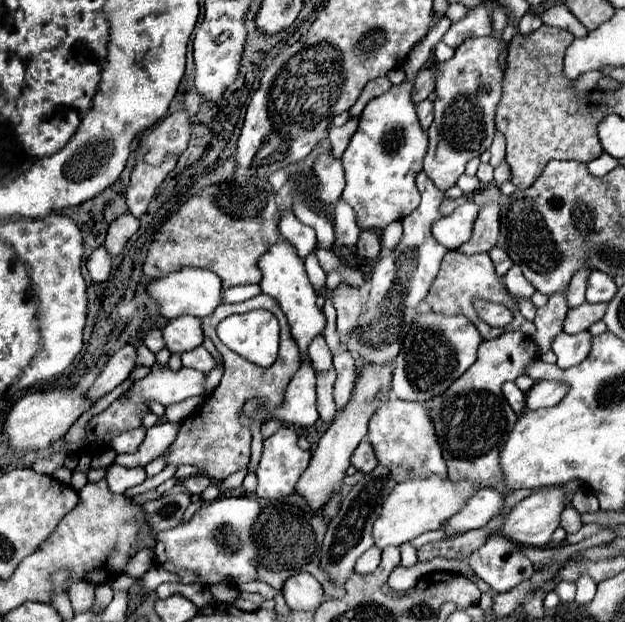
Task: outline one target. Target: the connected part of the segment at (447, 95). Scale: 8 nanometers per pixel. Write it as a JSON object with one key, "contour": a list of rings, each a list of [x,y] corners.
{"contour":[[[492,35],[470,37],[452,59],[438,63],[438,83],[434,99],[434,121],[428,129],[428,151],[424,157],[424,173],[434,181],[440,191],[456,185],[464,173],[466,163],[490,149],[494,139],[494,115],[502,99],[504,69],[500,67],[500,53],[508,43]]]}

